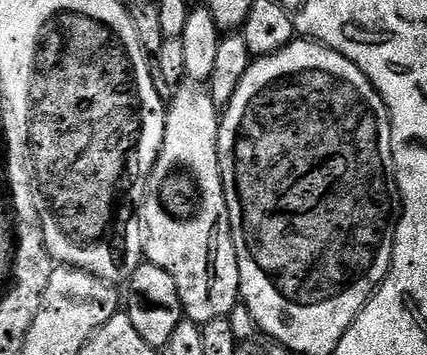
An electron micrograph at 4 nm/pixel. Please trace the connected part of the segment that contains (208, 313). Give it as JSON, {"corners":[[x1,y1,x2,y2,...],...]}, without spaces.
{"corners":[[193,81,183,82,183,87,174,95,174,100,169,100,165,108,166,128,164,129,164,139,158,150,158,156,154,162,154,168,150,170,150,178,146,181,144,188,144,200,146,204,140,207,140,226,144,232,144,255,147,260,160,269,164,269,172,275,172,281,176,283,176,289,180,295,182,309,185,318,191,323,203,324,213,319,220,319,229,316,233,307,240,303,240,269,236,261,236,249,234,248,234,238,230,232,230,218,228,217,228,205,224,197,224,185,220,177,220,165,218,164,218,125,220,122,220,109,212,101,209,90,205,86]]}

